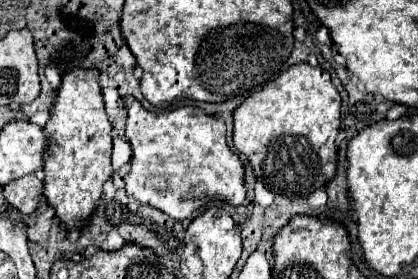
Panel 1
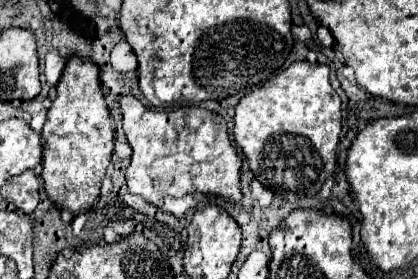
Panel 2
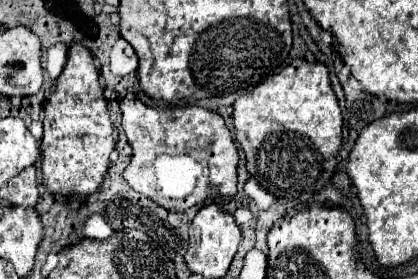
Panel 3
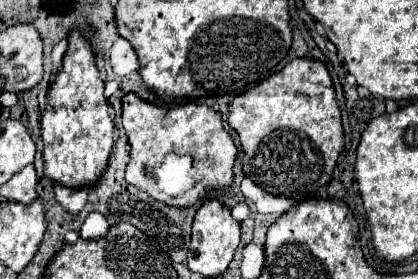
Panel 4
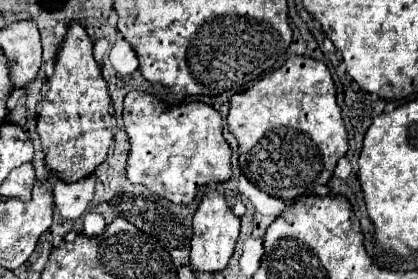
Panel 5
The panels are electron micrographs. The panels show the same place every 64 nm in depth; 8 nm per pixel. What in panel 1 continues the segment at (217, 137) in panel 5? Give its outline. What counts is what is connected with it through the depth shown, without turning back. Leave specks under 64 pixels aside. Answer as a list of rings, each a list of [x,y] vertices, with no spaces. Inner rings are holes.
[[[134,96],[124,98],[128,118],[126,118],[126,138],[132,146],[132,168],[126,176],[126,192],[130,198],[140,200],[142,204],[150,204],[174,220],[184,220],[192,210],[196,210],[196,204],[192,204],[194,198],[206,198],[206,196],[222,196],[232,206],[240,206],[246,198],[244,188],[244,164],[228,148],[226,142],[226,124],[222,118],[208,116],[202,108],[194,106],[180,106],[168,112],[150,112],[146,110]]]

